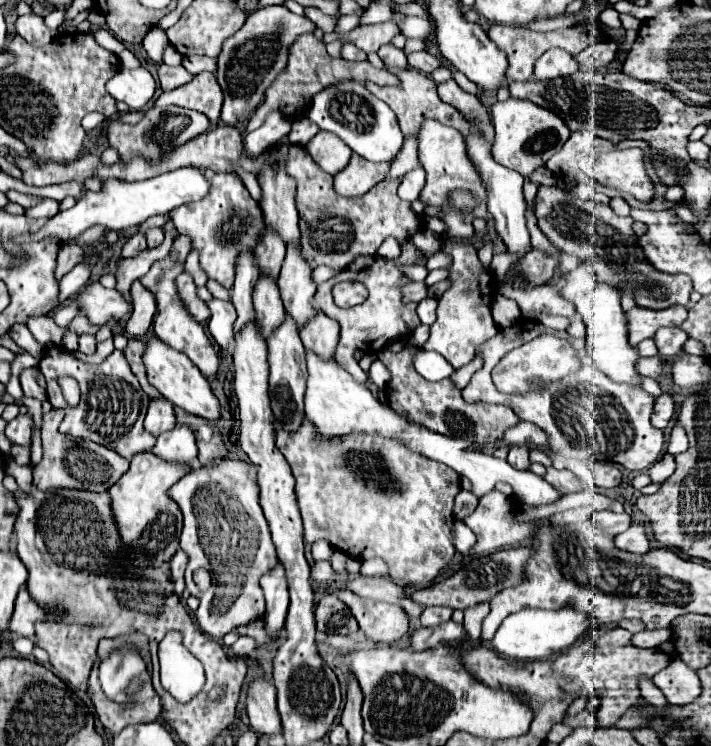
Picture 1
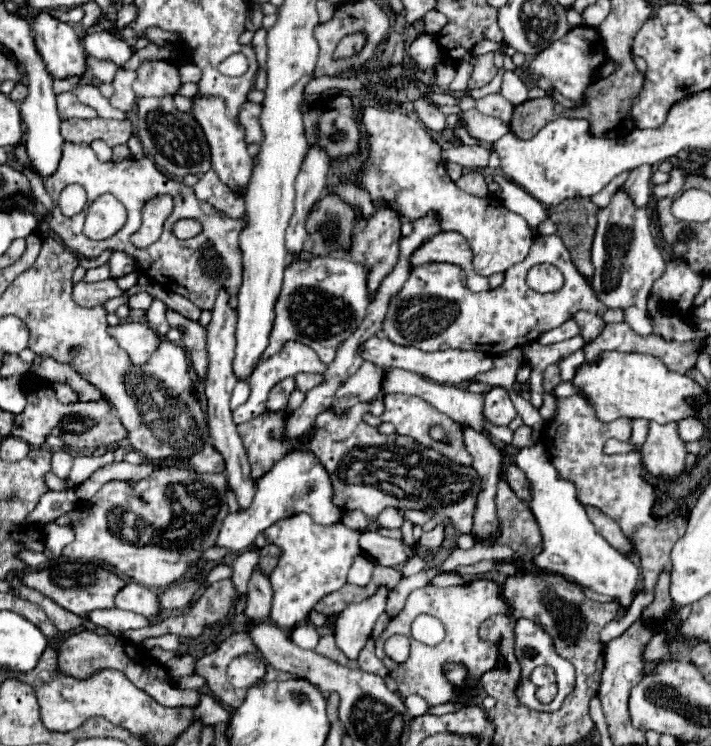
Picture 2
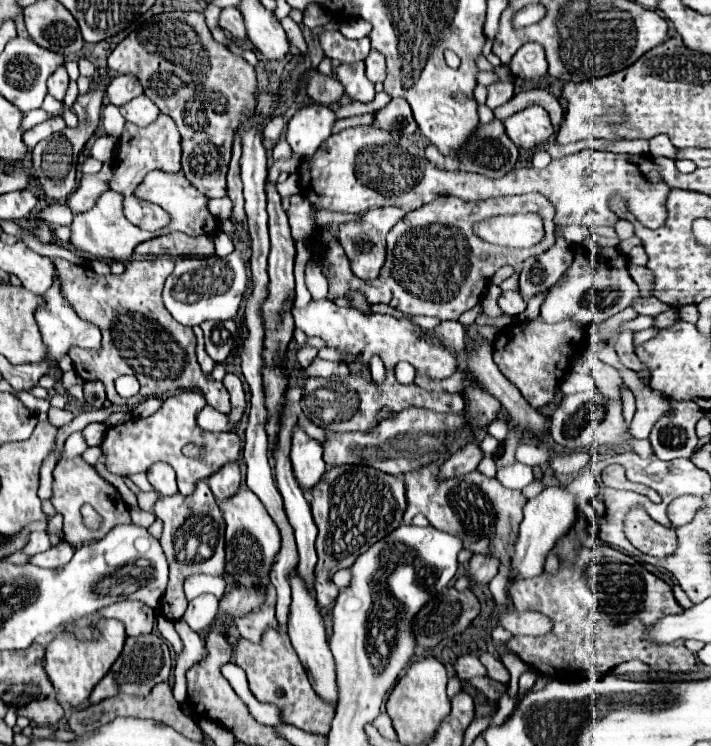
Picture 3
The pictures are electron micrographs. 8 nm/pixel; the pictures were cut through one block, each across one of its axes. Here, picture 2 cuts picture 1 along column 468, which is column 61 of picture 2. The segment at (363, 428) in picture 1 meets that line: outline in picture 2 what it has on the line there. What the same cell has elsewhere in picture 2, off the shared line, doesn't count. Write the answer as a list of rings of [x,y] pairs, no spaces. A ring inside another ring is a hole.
[[[54,452],[54,454],[52,454],[52,472],[54,472],[58,478],[66,480],[68,474],[70,474],[70,470],[72,470],[72,460],[74,460],[74,458],[72,458],[68,452]]]

